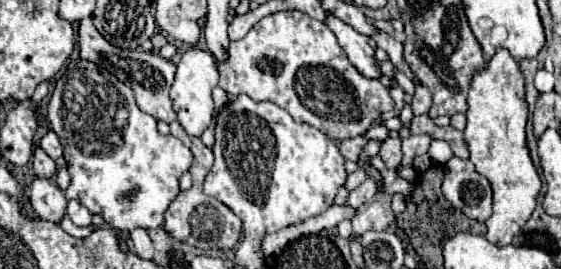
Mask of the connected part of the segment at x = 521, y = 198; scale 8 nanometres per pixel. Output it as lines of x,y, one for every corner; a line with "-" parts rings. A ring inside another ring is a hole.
499,48
485,62
485,68
473,74
465,114
465,140
471,152
469,160
473,162
475,170
491,182
493,188
493,214
485,222
485,236
491,244
505,246
523,232
541,190
541,178
529,158
529,150
525,144
527,102
523,72
519,62
513,60
511,54
505,52
505,48

